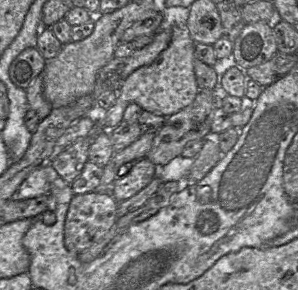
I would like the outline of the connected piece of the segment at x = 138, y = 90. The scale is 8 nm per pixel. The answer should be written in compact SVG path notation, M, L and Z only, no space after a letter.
M173 25L171 31L172 38L169 46L165 50L163 50L152 63L136 69L128 76L118 92L118 97L115 103L108 110L106 110L105 112L97 112L99 114L98 126L101 127L101 130L110 131L118 124L120 124L123 121L123 113L130 103L139 105L142 110L161 115L163 117L169 117L193 102L199 92L194 74L196 43L191 39L189 31L186 27Z

